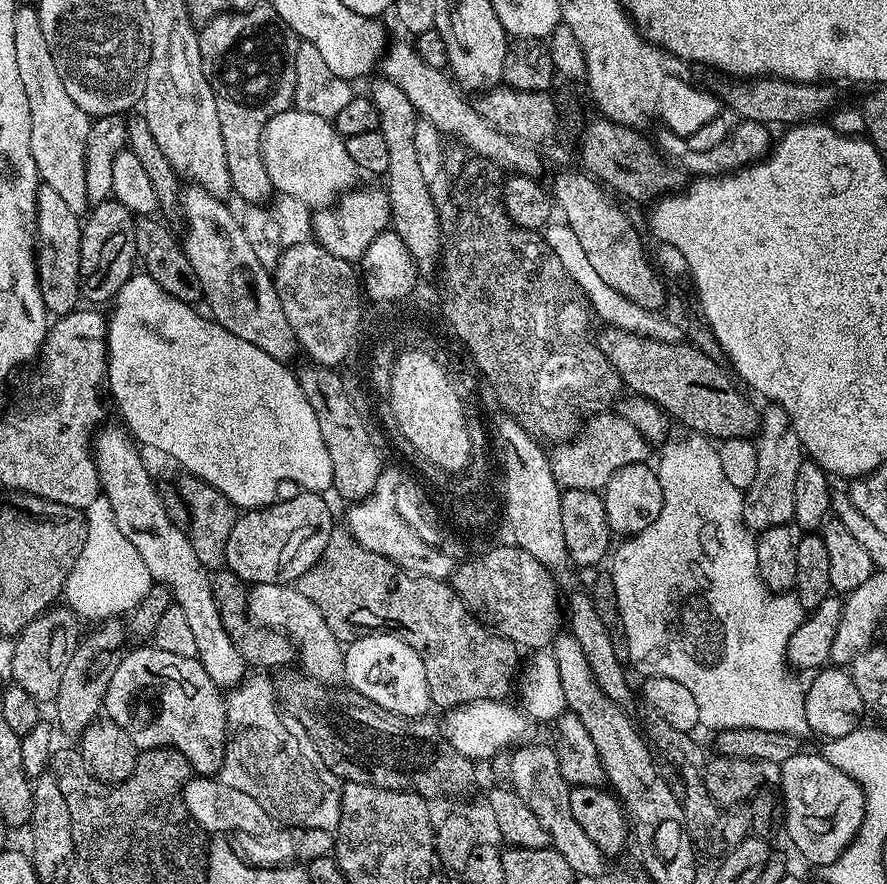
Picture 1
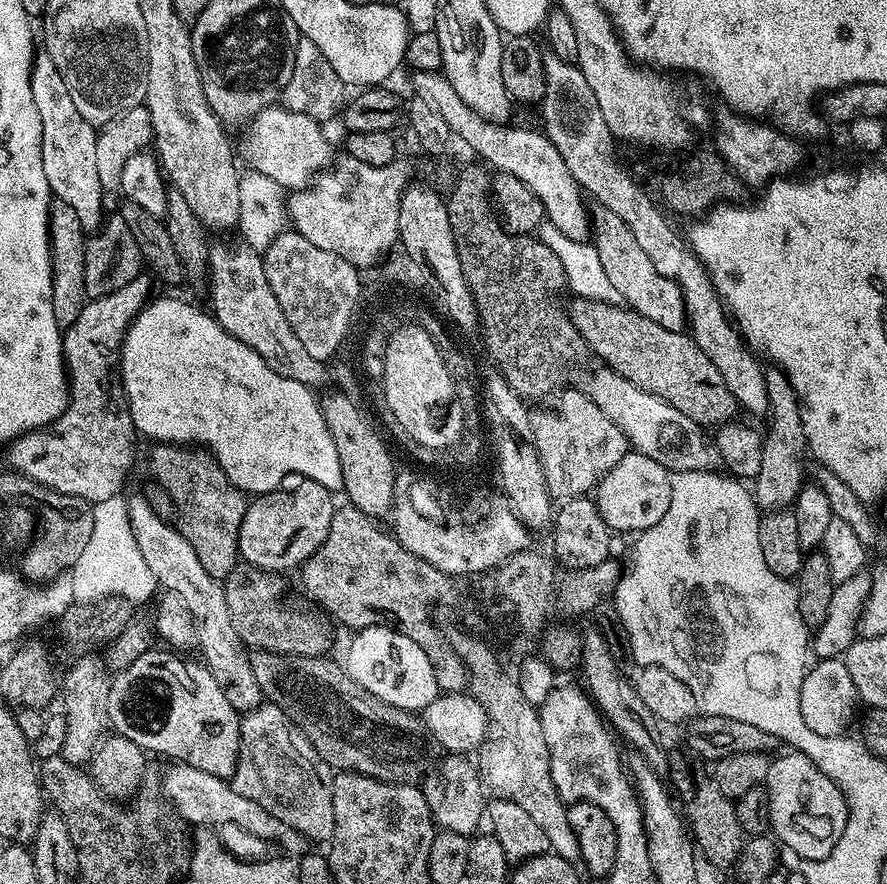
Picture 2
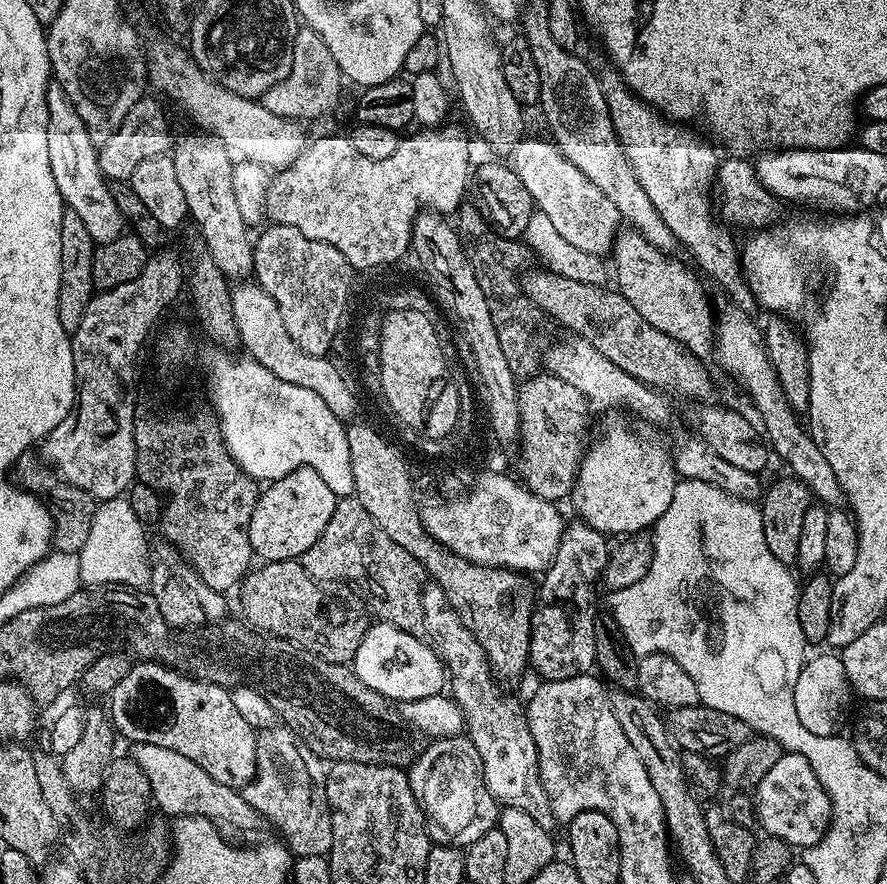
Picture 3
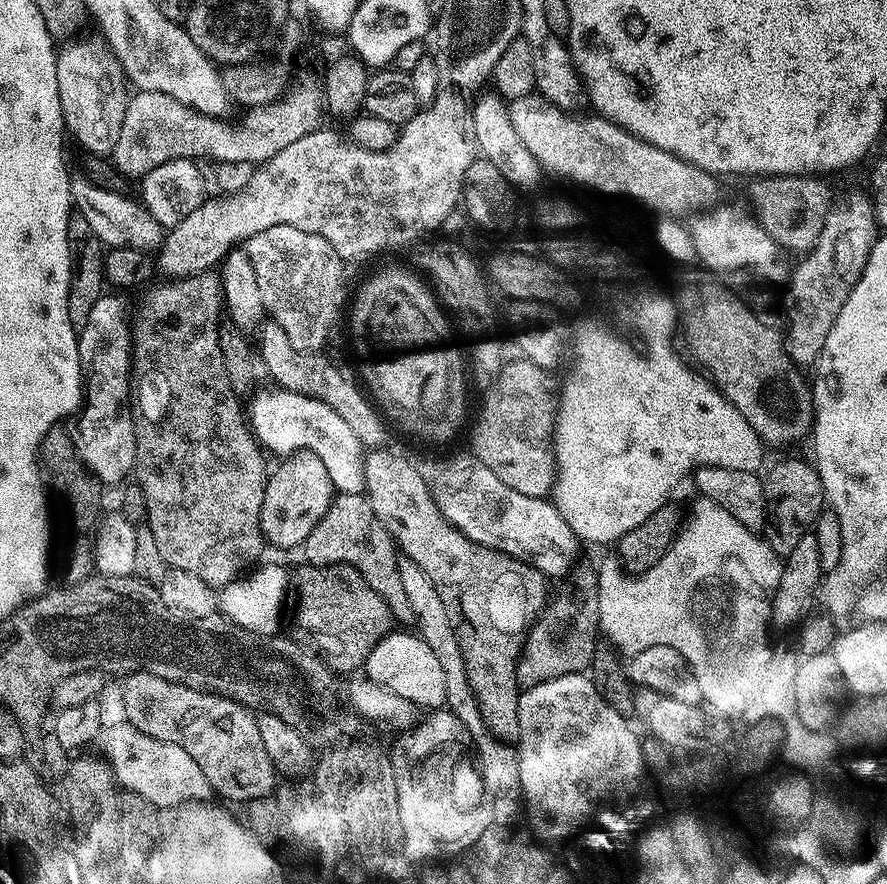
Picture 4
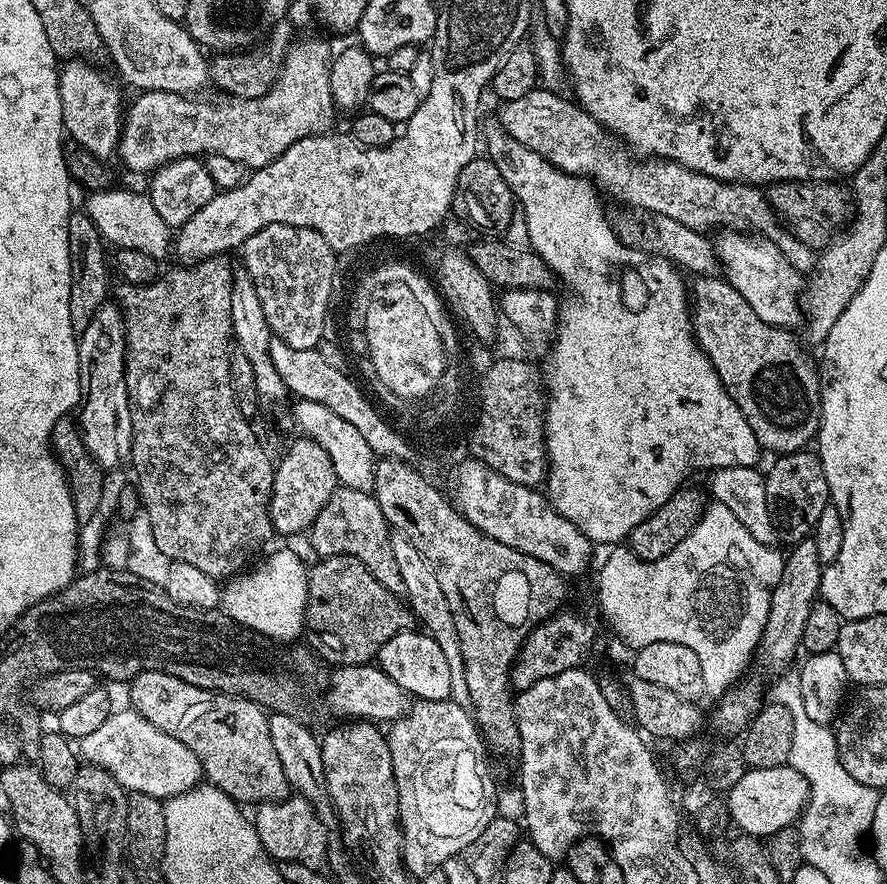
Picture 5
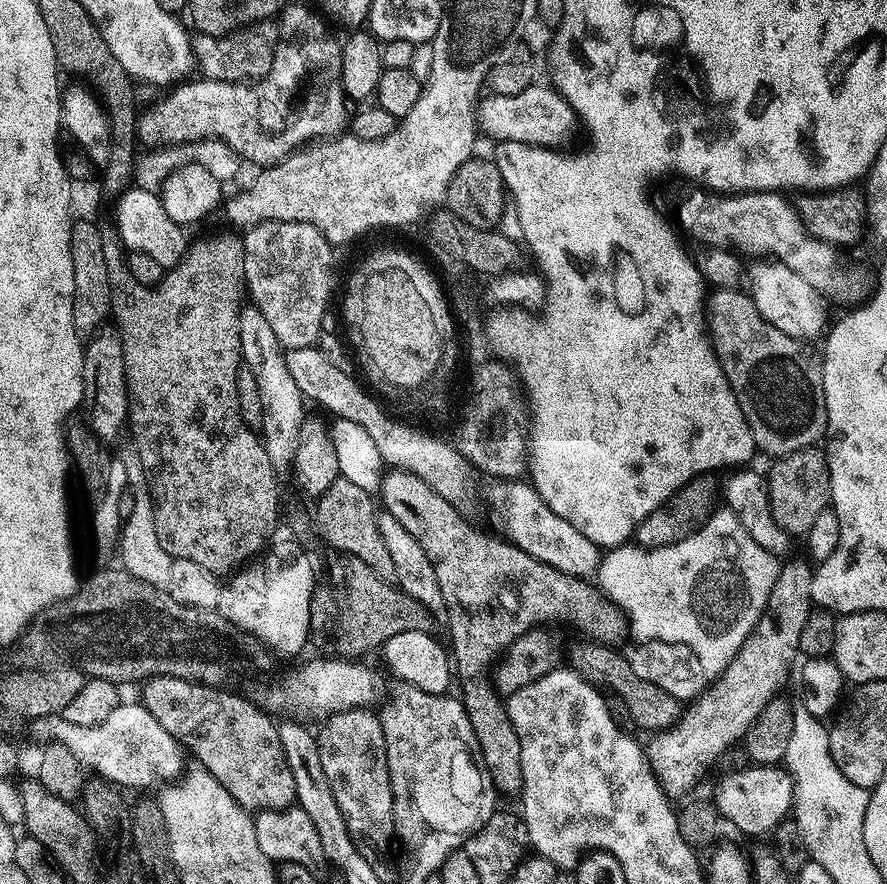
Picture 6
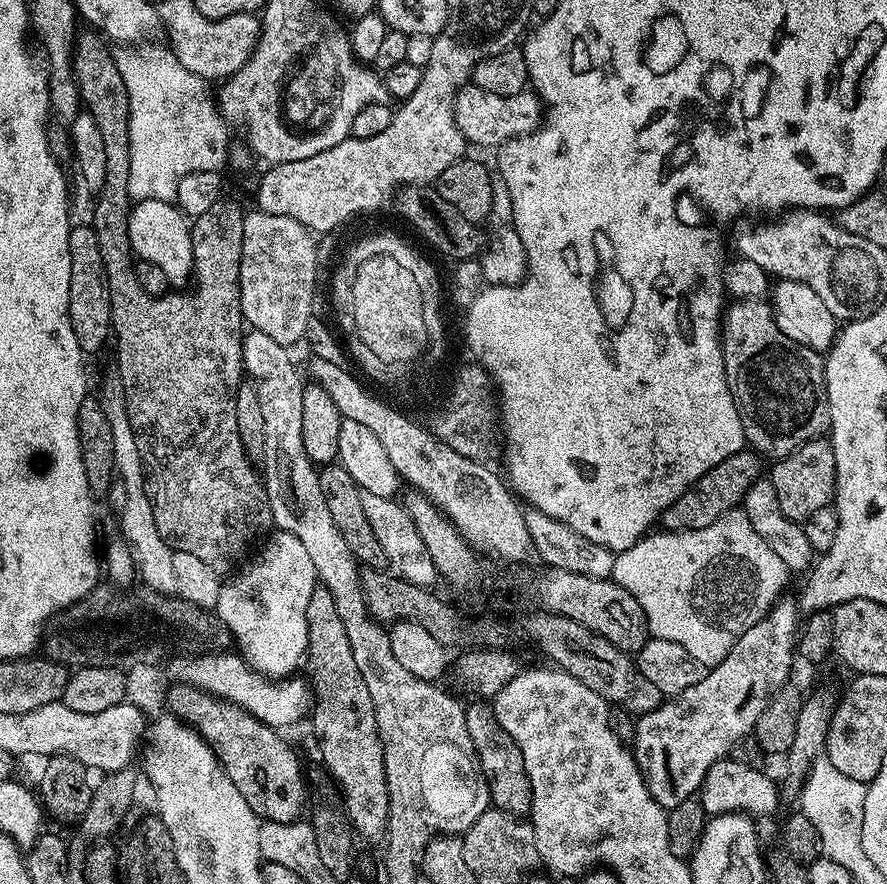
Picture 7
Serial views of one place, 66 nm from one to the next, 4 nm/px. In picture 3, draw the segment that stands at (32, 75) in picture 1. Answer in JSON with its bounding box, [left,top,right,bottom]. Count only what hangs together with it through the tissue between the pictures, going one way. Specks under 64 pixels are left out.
[46,82,126,244]

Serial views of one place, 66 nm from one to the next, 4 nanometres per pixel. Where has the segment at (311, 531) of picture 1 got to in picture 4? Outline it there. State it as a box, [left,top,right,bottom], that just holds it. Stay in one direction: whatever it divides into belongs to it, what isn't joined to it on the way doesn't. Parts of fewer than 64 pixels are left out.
[260,452,334,548]

